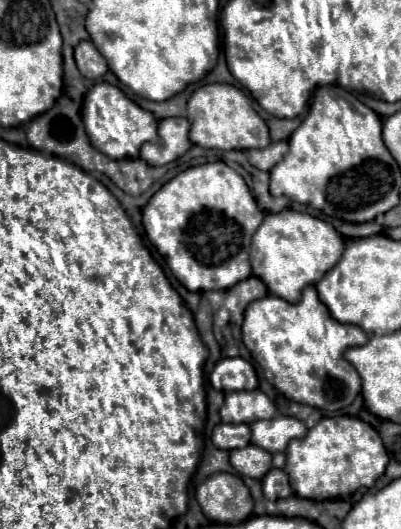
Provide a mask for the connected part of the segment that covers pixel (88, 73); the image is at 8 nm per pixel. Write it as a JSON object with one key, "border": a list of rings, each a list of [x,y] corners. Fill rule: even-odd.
{"border":[[[84,40],[74,48],[74,58],[76,58],[78,70],[82,72],[82,76],[90,80],[98,80],[108,72],[108,64],[104,56],[100,56],[100,52],[90,40]]]}

